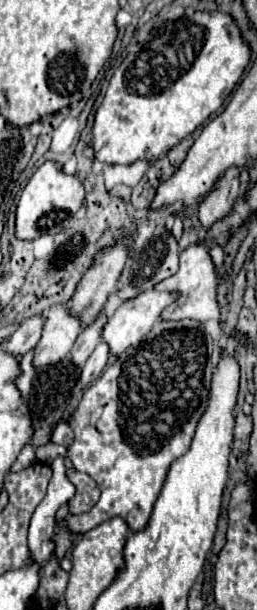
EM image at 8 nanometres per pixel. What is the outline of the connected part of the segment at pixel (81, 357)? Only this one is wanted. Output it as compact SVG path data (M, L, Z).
M102 310L98 314L98 318L80 332L80 336L78 336L78 340L74 342L74 348L72 348L72 362L76 366L82 366L88 360L88 356L94 352L96 344L102 340L102 328L104 328L106 320L108 320L106 312Z

